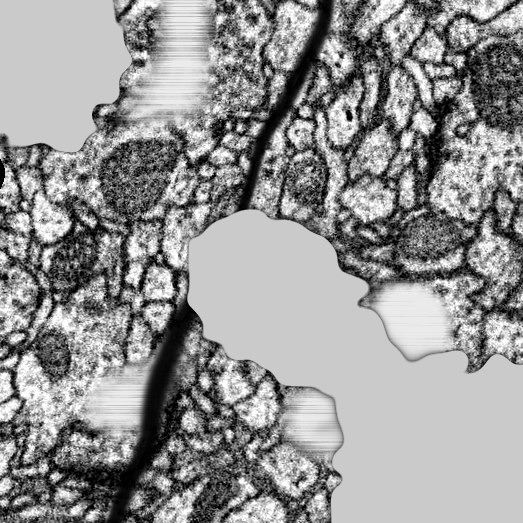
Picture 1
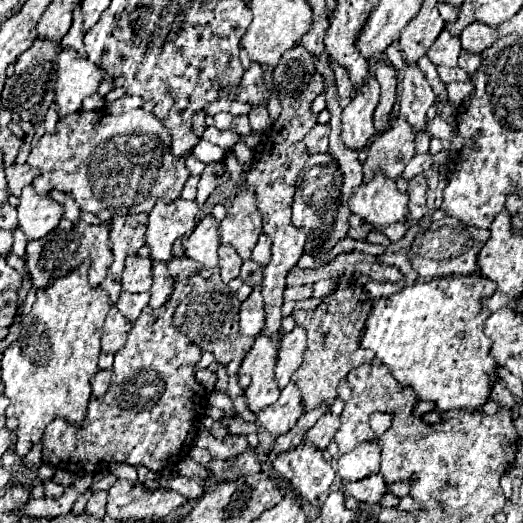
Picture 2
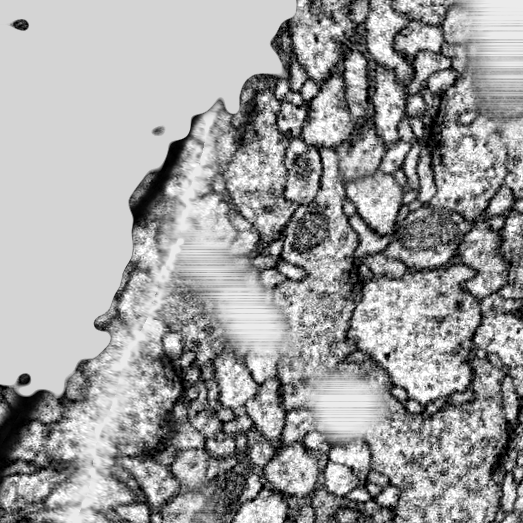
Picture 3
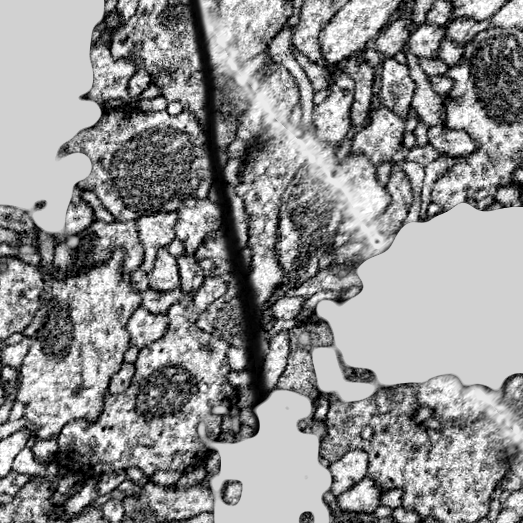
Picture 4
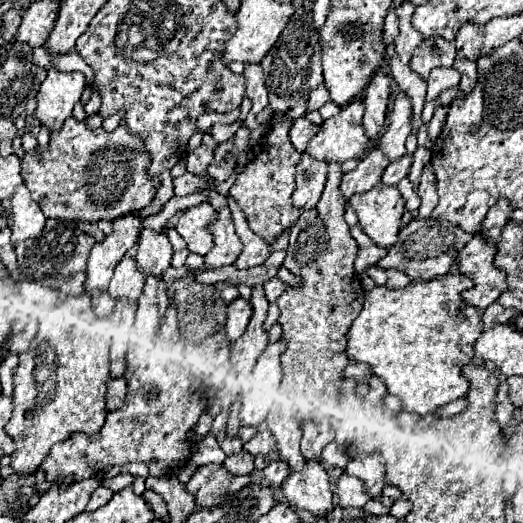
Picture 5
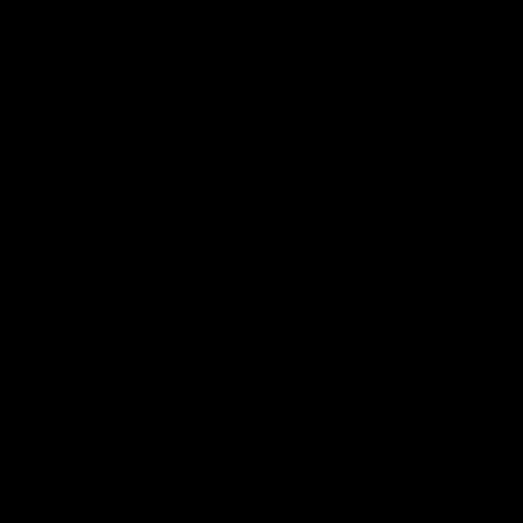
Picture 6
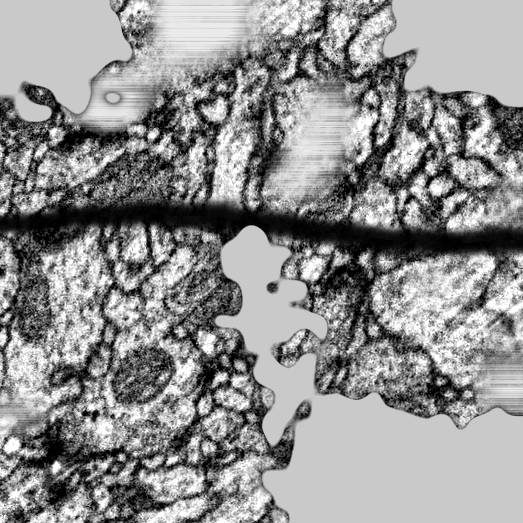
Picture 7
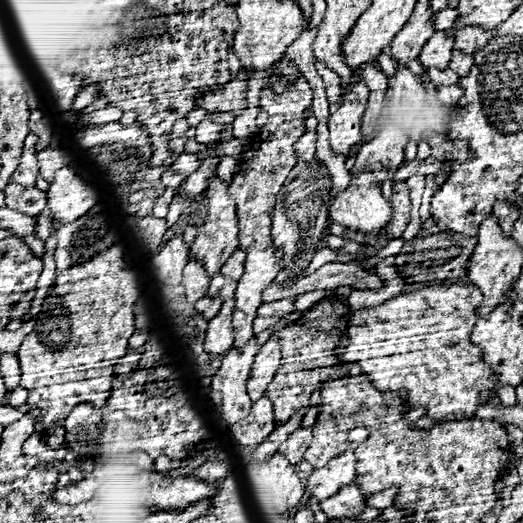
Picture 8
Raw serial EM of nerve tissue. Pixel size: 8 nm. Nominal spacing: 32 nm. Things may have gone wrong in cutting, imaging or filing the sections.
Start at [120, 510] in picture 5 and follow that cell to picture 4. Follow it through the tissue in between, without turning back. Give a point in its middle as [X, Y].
[172, 505]

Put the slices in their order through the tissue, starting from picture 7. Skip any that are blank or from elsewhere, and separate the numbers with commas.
7, 4, 8, 2, 1, 3, 5

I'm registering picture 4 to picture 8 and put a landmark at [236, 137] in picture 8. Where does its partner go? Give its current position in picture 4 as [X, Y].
[239, 139]

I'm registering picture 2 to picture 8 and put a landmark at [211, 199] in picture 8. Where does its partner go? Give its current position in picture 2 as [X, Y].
[235, 186]

